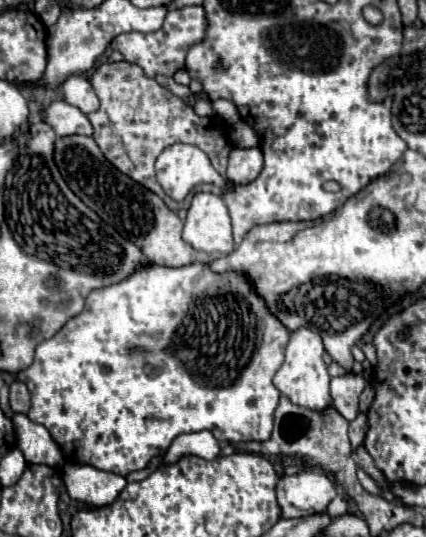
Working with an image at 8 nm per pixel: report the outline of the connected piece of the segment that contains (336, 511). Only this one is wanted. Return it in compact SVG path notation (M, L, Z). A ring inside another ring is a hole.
M338 492L336 498L326 506L326 512L330 516L342 516L342 514L346 514L346 510L348 510L348 500L346 500L344 492Z

